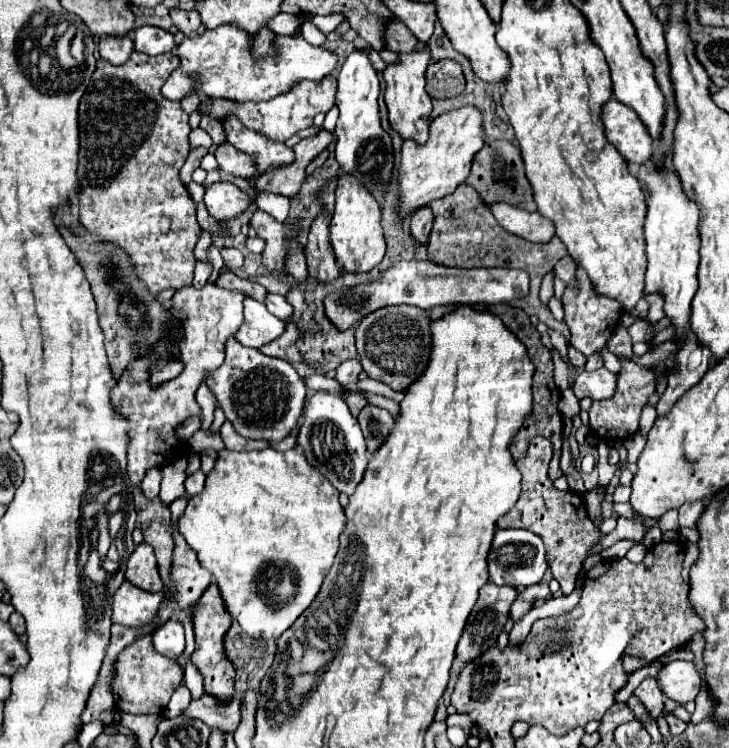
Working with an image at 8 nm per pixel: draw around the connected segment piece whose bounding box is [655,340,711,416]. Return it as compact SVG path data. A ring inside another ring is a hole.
M691 340L685 342L685 348L681 348L681 352L677 354L677 362L679 362L677 372L669 374L667 390L663 392L661 400L655 406L657 416L669 414L675 402L705 376L705 372L711 366L711 356L707 348L699 348L699 344Z

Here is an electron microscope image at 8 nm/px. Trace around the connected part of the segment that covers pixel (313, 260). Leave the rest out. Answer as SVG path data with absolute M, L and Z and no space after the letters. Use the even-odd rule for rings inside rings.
M323 210L317 214L309 230L309 242L305 246L309 276L313 276L315 280L323 284L329 280L335 280L341 274L335 264L335 254L333 254L331 240L329 240L331 218L333 214L329 210Z

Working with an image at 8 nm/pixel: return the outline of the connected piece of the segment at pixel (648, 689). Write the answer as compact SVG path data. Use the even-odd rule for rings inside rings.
M655 678L643 680L643 682L637 686L635 696L643 702L645 710L649 712L649 716L651 716L653 720L657 720L659 716L663 716L663 696L661 696L661 690L657 688Z

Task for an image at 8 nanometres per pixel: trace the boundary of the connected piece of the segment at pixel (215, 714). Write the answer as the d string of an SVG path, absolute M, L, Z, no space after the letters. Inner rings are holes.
M203 694L201 698L191 700L189 708L183 710L183 716L197 718L205 722L209 728L225 728L227 732L233 732L239 720L239 706L241 706L239 698L233 698L227 704L223 704L213 696Z

